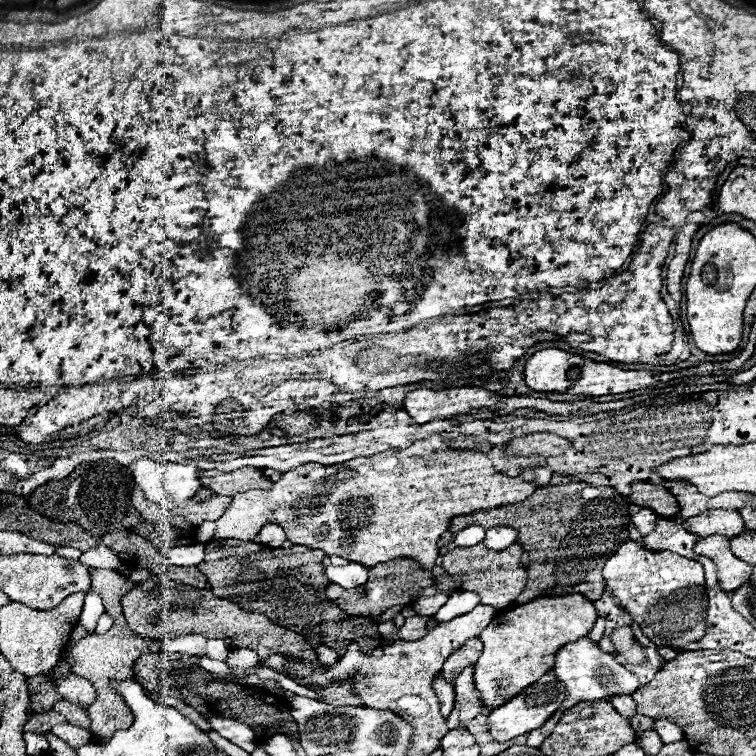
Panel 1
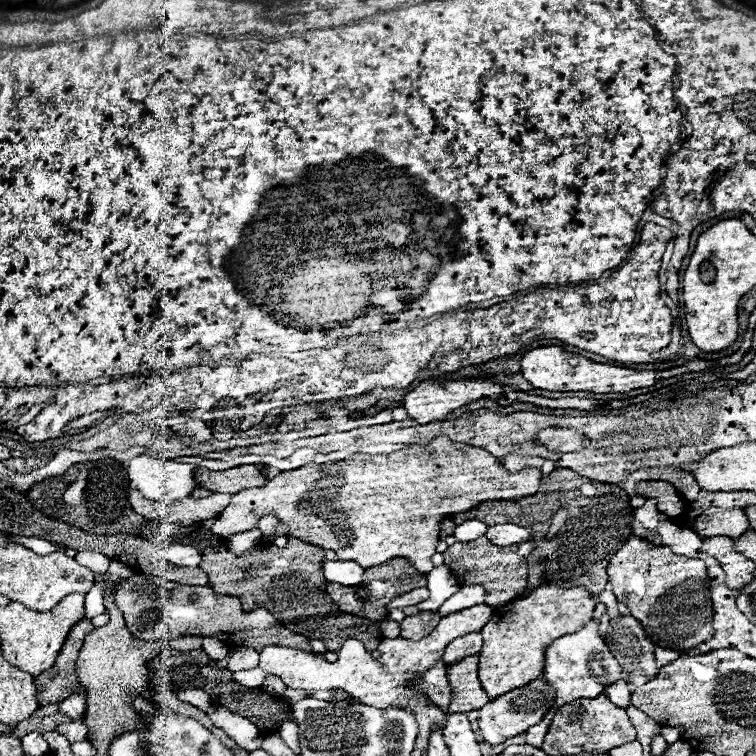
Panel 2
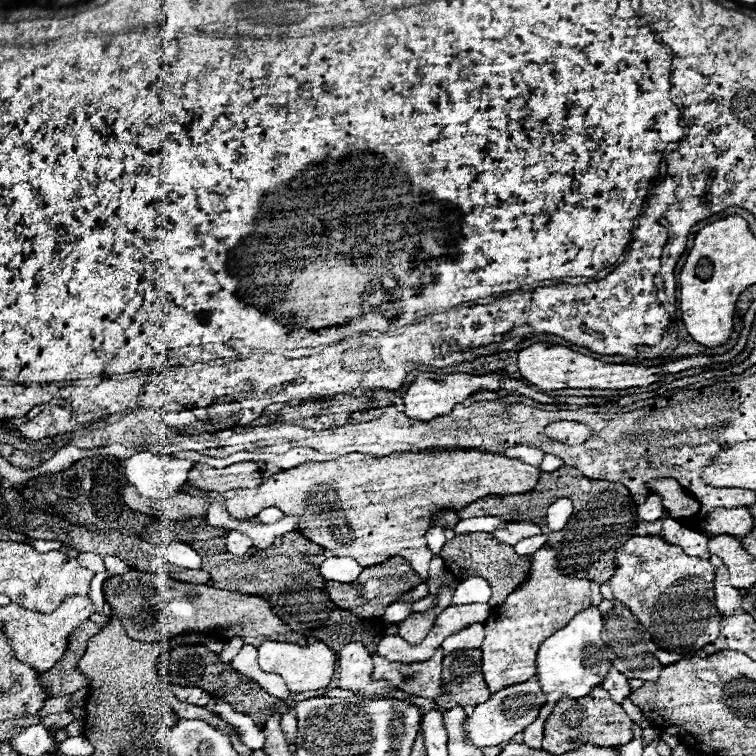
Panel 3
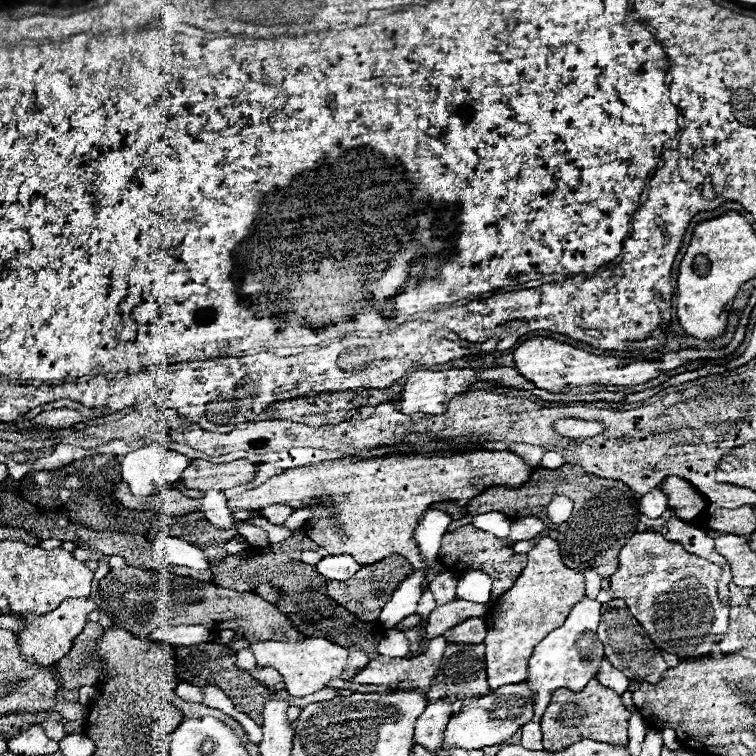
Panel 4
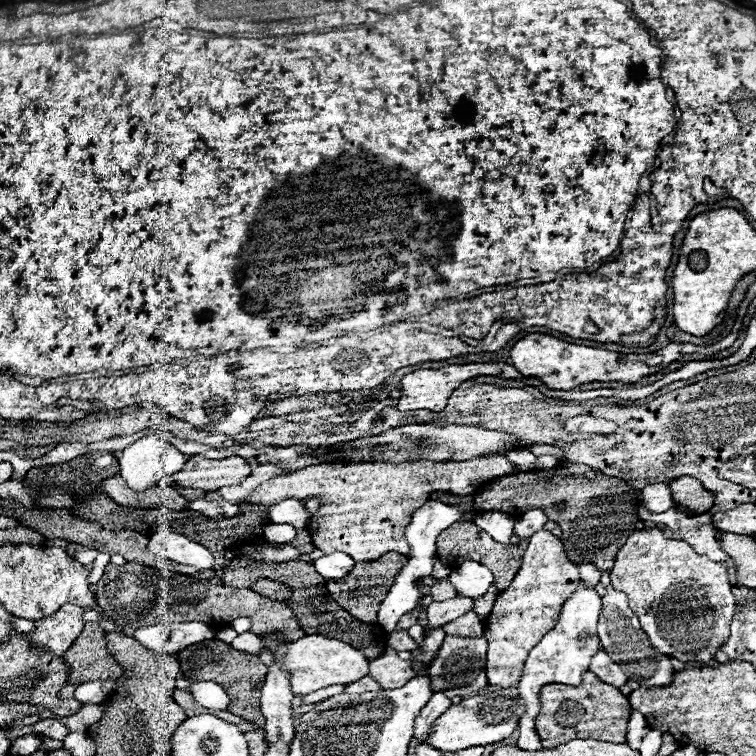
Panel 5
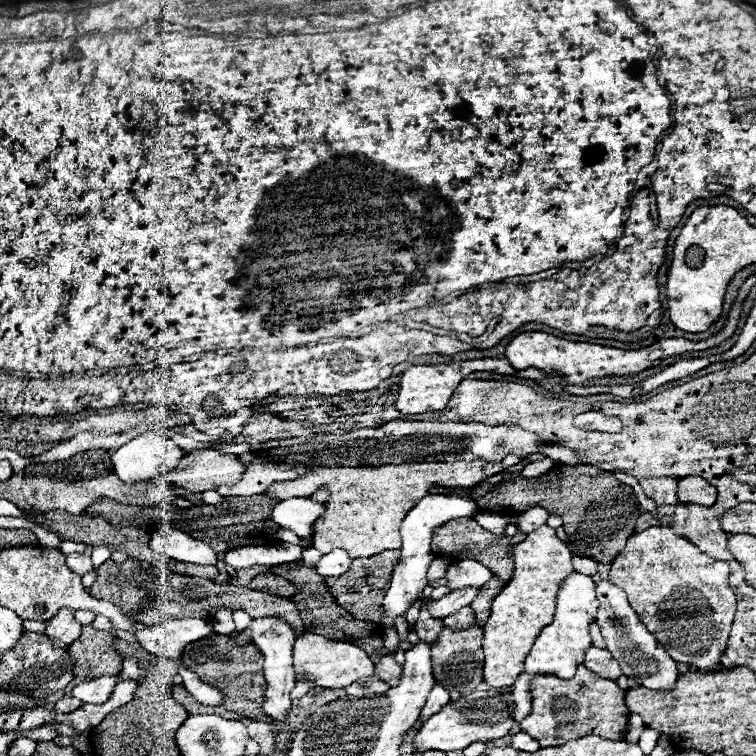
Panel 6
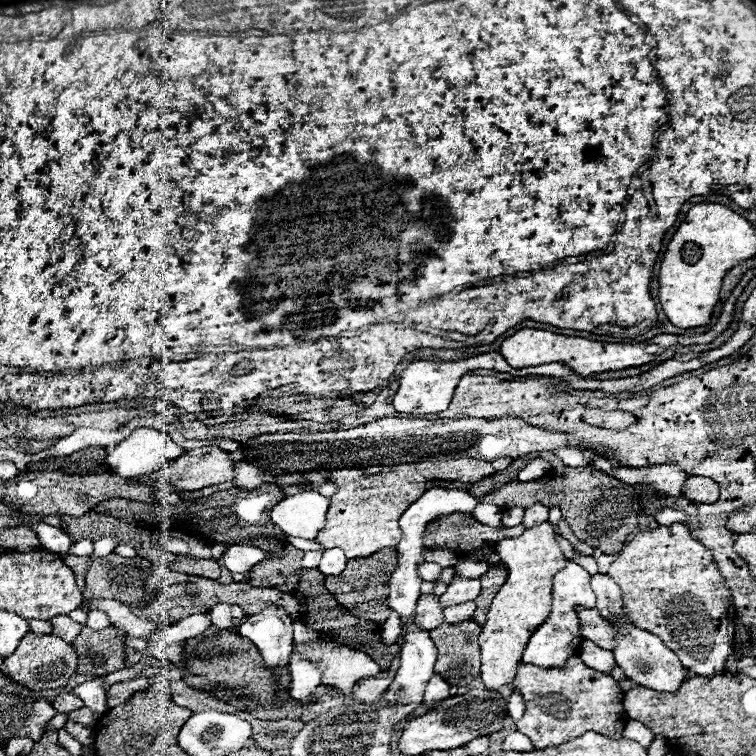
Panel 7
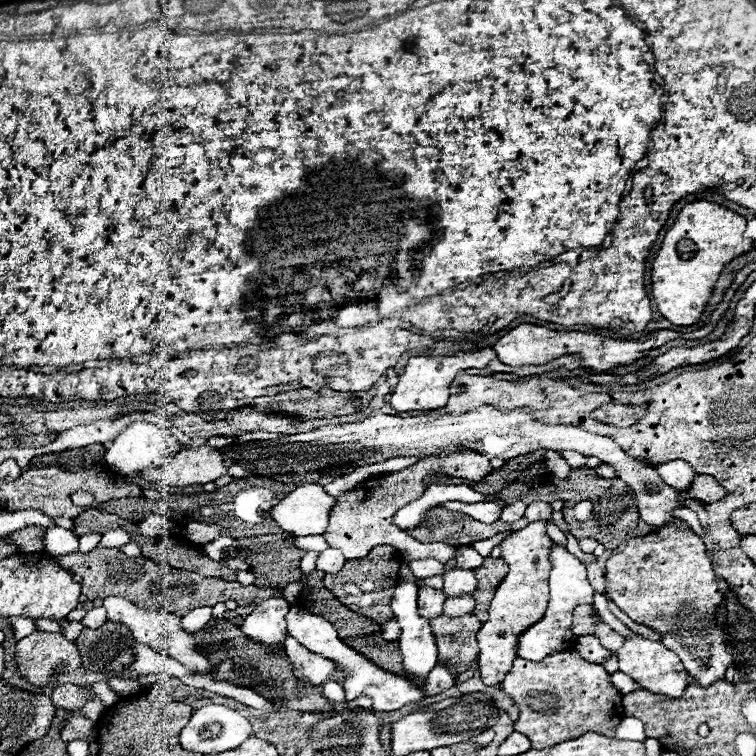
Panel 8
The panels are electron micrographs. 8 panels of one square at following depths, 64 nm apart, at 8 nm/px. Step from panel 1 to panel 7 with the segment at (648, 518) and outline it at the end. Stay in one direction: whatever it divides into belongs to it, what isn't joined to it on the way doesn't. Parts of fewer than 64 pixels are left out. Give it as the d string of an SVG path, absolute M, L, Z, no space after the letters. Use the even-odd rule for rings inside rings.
M660 464L660 466L640 469L618 467L614 468L612 476L630 485L650 484L656 490L660 490L662 494L668 494L672 498L680 496L680 490L682 490L684 482L688 480L688 472L684 472L676 464Z

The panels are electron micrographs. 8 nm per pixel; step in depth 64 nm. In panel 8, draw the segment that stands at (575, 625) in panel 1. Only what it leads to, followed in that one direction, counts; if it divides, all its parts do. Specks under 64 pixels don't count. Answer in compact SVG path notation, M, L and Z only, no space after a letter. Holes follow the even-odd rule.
M530 522L526 528L510 534L502 540L502 558L508 562L510 572L496 588L496 594L490 602L490 618L482 624L478 632L480 656L478 656L478 672L488 686L498 686L512 668L516 658L516 634L524 630L524 626L532 626L544 616L548 606L548 534L546 522Z

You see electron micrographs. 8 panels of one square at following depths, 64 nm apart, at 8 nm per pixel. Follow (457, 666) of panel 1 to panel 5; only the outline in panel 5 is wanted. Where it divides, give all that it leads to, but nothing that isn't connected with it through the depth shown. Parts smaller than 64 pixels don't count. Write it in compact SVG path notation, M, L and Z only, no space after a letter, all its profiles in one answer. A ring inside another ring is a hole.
M466 612L466 614L458 616L456 620L444 624L444 632L446 634L472 636L472 634L482 634L484 632L484 624L482 624L482 620L474 612Z

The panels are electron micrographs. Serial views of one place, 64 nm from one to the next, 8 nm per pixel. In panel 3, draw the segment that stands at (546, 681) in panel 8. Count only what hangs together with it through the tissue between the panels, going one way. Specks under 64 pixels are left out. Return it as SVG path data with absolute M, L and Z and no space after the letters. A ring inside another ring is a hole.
M594 686L588 696L582 698L562 696L554 704L552 714L544 722L542 750L548 750L552 754L564 754L584 742L596 742L598 746L622 746L628 744L630 740L632 740L632 720L622 710L622 704L614 702L604 688Z

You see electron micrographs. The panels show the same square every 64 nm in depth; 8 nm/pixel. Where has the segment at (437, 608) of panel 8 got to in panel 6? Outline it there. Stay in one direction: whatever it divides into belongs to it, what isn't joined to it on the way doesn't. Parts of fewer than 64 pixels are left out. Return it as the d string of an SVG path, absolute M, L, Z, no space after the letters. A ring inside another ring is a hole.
M424 598L422 600L422 606L420 606L420 616L418 616L418 620L416 620L416 634L420 636L420 640L422 642L428 642L428 644L432 644L434 640L436 640L436 634L440 634L440 630L442 630L442 620L438 620L438 618L432 618L430 616L430 598Z

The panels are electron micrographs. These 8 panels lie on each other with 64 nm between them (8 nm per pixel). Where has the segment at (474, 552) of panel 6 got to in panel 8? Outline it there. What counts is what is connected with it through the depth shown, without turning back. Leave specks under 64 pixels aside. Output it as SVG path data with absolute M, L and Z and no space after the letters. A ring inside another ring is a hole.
M432 508L424 514L420 526L408 530L408 534L420 542L432 544L432 542L446 542L454 546L466 546L474 540L486 540L492 538L498 532L504 530L520 530L528 524L528 520L522 516L516 522L504 522L496 520L492 524L478 522L462 512L452 512L446 508Z

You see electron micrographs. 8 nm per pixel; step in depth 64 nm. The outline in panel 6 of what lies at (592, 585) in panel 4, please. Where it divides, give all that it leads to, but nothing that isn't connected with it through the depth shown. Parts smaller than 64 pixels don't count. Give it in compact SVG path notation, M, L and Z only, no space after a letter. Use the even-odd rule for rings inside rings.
M573 555L572 563L575 570L580 573L588 576L592 576L593 574L597 573L598 564L593 559Z

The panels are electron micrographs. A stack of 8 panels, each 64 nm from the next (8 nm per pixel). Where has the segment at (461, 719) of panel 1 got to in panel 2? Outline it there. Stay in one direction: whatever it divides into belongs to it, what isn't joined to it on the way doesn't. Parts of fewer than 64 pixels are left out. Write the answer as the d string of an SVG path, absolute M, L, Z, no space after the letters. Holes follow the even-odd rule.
M478 654L466 656L446 670L448 684L452 688L452 698L448 704L450 712L470 712L478 710L488 702L488 696L478 680Z

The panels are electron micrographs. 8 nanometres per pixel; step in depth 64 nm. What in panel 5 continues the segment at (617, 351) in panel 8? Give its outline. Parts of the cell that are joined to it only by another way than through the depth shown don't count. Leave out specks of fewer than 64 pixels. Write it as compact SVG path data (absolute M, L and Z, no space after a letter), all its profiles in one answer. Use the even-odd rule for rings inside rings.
M528 334L520 338L510 350L510 360L522 376L538 376L552 390L572 390L594 380L638 382L642 376L648 376L648 366L652 366L652 358L648 358L648 354L620 354L612 350L570 344L548 334Z

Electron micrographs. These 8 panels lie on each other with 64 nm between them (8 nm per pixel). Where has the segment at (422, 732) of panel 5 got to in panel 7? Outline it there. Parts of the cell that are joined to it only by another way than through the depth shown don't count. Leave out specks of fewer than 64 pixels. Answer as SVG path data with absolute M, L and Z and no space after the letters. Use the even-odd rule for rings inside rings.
M432 674L424 692L426 708L430 710L432 706L436 706L436 702L442 702L444 698L448 698L448 694L450 694L450 684L440 674Z

